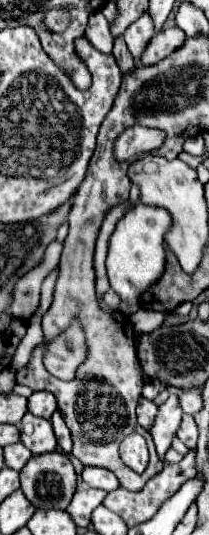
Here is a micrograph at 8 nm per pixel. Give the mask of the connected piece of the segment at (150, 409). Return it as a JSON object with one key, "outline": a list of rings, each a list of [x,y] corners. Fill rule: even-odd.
{"outline":[[[145,397],[139,399],[139,405],[137,405],[137,421],[143,429],[151,429],[153,423],[155,423],[155,415],[157,415],[157,405]]]}

